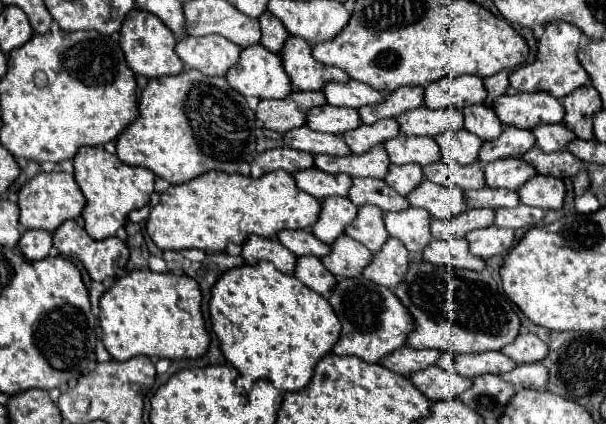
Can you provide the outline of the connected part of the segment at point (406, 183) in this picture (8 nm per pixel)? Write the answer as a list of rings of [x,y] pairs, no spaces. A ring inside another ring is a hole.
[[[391,164],[389,174],[385,178],[385,182],[395,192],[399,192],[403,196],[413,192],[423,180],[425,180],[425,174],[423,174],[421,166],[417,166],[417,164],[409,164],[409,166],[395,166],[395,164]]]

